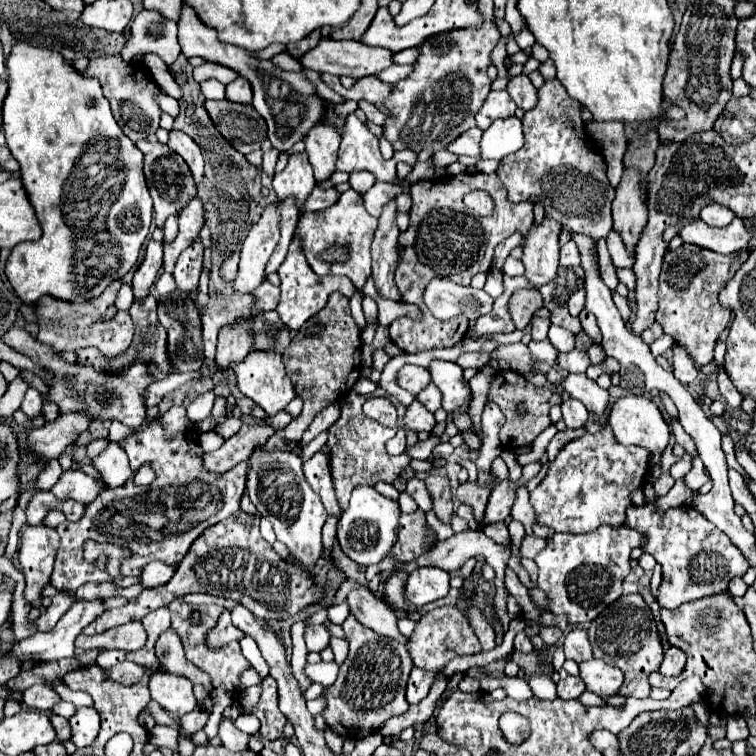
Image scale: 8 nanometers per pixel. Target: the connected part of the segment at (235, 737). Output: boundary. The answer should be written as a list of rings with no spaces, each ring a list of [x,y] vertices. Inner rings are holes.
[[[222,718],[222,742],[228,744],[228,750],[244,750],[248,748],[248,734],[238,730],[232,718]]]

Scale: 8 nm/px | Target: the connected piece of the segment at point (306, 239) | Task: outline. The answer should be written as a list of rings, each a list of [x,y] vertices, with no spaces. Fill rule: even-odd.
[[[350,188],[340,196],[340,200],[334,206],[326,210],[318,210],[314,214],[302,214],[296,226],[296,236],[302,238],[304,254],[316,274],[320,276],[322,274],[342,274],[342,276],[348,276],[356,288],[362,288],[366,278],[370,276],[370,244],[372,244],[376,226],[378,222],[366,212],[362,196]],[[332,246],[348,246],[348,260],[346,262],[320,260],[320,254]]]

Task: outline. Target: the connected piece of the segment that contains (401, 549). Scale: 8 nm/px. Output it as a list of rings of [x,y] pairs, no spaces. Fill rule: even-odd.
[[[416,510],[414,514],[402,514],[398,542],[390,554],[396,554],[400,562],[412,562],[412,558],[418,558],[426,550],[426,534],[426,518],[422,510]]]

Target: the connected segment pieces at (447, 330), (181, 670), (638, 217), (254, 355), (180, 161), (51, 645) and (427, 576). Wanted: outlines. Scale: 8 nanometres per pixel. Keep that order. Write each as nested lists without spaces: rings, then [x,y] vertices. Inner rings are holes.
[[[424,314],[420,322],[402,316],[390,324],[390,338],[406,354],[432,348],[452,348],[466,336],[468,323],[464,315],[452,320],[438,320],[432,314]]]
[[[166,630],[164,634],[160,634],[160,638],[156,642],[156,656],[166,672],[186,676],[188,680],[192,680],[192,684],[202,684],[208,692],[214,690],[210,676],[202,674],[202,670],[198,670],[192,662],[186,660],[182,642],[174,630]]]
[[[624,170],[624,176],[616,188],[616,200],[612,202],[614,230],[620,234],[628,256],[634,260],[638,238],[646,228],[648,210],[640,194],[640,174],[638,170]]]
[[[250,352],[242,362],[232,366],[238,378],[238,388],[244,396],[252,398],[268,416],[274,416],[276,412],[284,410],[290,400],[296,396],[296,390],[284,370],[284,362],[274,352]]]
[[[138,140],[136,146],[144,154],[144,174],[146,174],[150,196],[154,200],[154,222],[158,228],[164,228],[164,222],[168,220],[168,216],[178,216],[182,208],[190,202],[190,198],[196,196],[194,178],[184,158],[174,154],[174,150],[170,150],[166,144],[160,144],[160,142],[152,144],[148,140]]]
[[[102,600],[92,602],[76,602],[68,608],[68,612],[58,620],[54,630],[50,632],[36,632],[30,638],[24,638],[14,644],[10,656],[18,658],[20,662],[32,660],[60,660],[74,654],[74,638],[104,612]]]
[[[422,566],[410,574],[406,582],[406,600],[420,608],[428,602],[444,598],[450,590],[450,574],[436,566]]]

